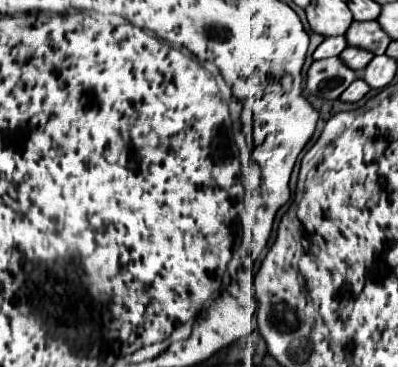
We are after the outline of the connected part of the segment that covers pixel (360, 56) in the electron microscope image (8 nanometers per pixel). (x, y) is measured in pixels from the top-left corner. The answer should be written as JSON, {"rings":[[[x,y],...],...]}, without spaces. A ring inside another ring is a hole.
{"rings":[[[348,46],[348,48],[344,50],[344,54],[340,54],[340,58],[344,60],[344,64],[346,64],[348,68],[360,72],[360,70],[364,70],[364,68],[370,64],[370,60],[374,58],[374,54],[368,52],[368,50],[362,50],[362,48],[352,48],[352,46]]]}

